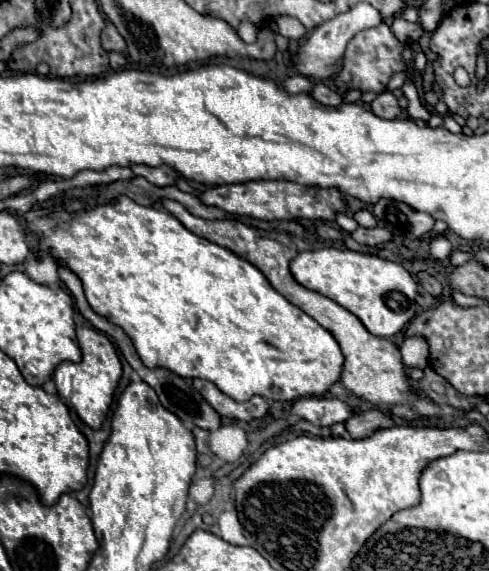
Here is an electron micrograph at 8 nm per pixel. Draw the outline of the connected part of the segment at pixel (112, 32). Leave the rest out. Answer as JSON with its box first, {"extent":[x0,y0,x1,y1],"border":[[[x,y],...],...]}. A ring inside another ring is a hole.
{"extent":[102,23,126,53],"border":[[[106,23],[104,31],[102,31],[102,47],[104,47],[104,51],[116,51],[116,53],[122,53],[126,47],[124,39],[120,37],[120,33],[116,31],[116,27],[112,23]]]}

